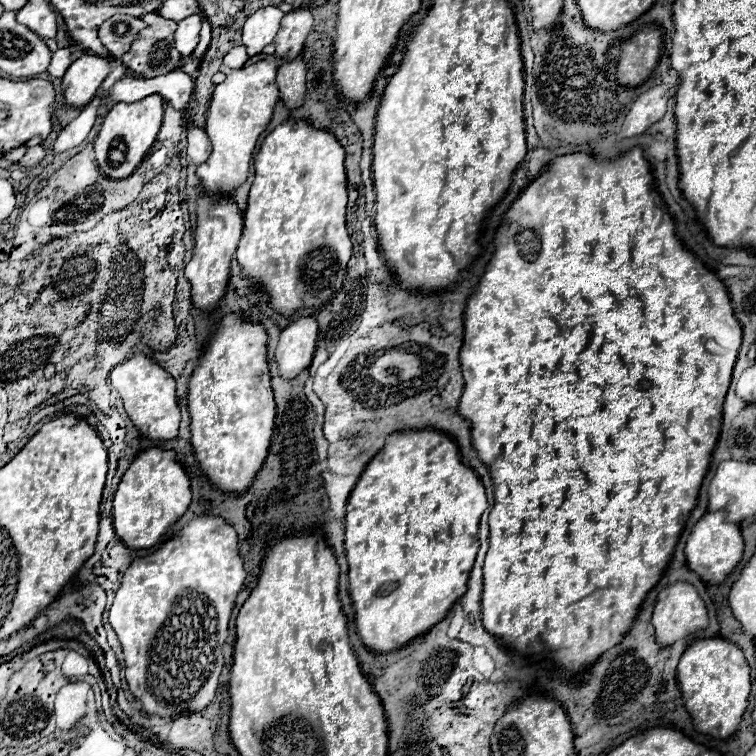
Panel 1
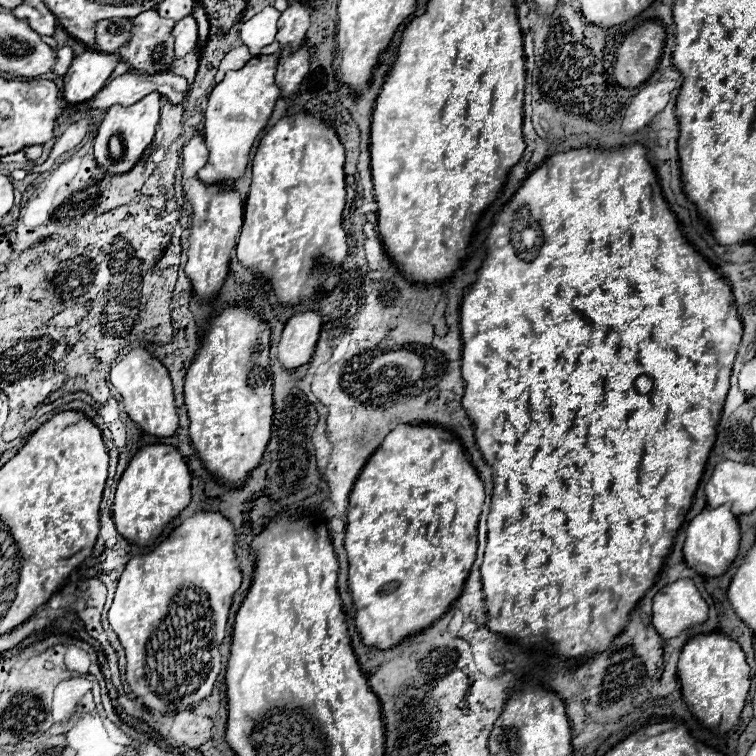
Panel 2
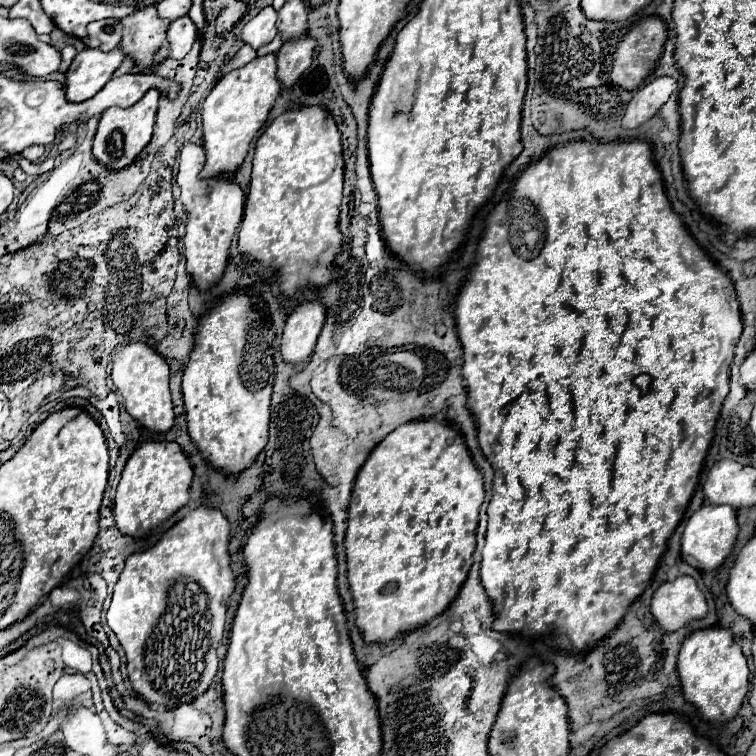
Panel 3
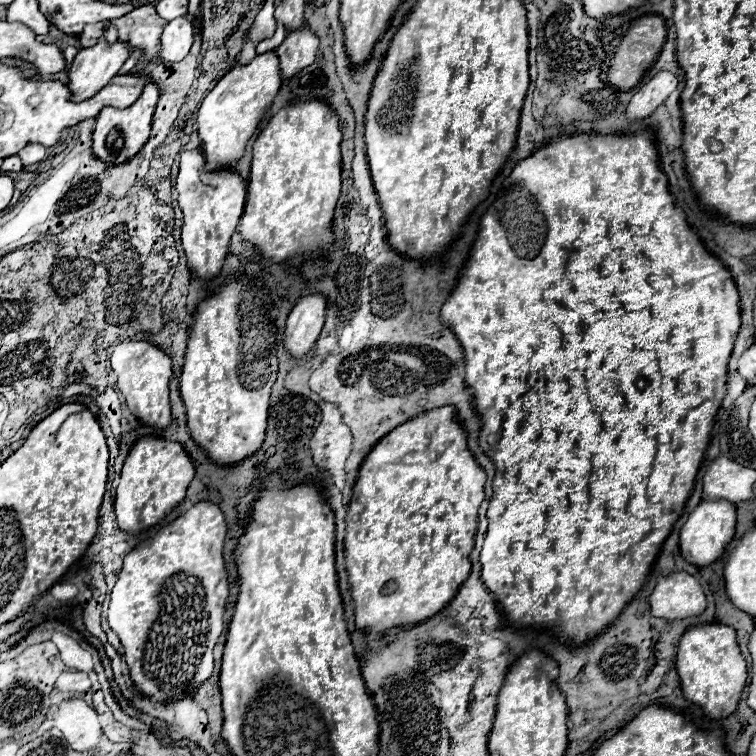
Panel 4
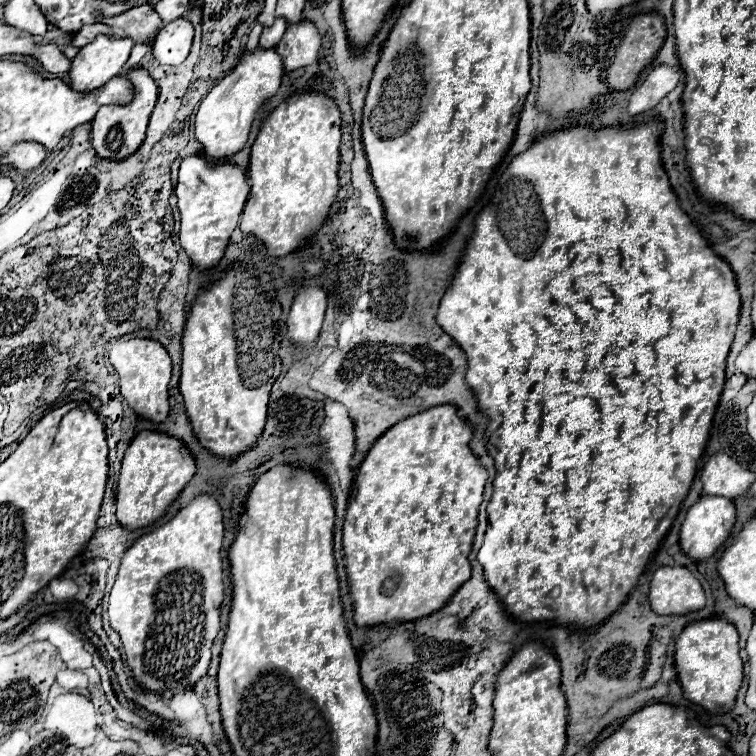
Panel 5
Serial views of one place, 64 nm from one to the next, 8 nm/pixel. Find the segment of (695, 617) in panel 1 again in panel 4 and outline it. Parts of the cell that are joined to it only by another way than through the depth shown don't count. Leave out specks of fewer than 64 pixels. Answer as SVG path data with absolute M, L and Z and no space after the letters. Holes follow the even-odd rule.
M684 570L668 576L658 576L654 592L650 594L652 614L670 622L698 616L706 608L706 596L694 576Z

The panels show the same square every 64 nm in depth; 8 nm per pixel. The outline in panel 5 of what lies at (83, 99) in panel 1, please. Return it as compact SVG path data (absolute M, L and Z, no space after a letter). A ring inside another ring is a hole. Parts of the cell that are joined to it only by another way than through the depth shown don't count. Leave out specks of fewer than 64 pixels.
M96 36L94 42L80 48L70 68L70 86L78 92L90 92L118 76L126 64L134 40Z

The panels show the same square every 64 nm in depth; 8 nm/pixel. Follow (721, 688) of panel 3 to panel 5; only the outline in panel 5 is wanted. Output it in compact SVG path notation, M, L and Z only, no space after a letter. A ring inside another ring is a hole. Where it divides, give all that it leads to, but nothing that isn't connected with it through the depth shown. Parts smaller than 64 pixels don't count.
M706 618L688 624L676 640L674 654L674 666L678 672L678 682L684 690L684 698L700 704L712 714L728 712L734 706L744 676L744 664L738 652L738 632L734 624L722 618Z

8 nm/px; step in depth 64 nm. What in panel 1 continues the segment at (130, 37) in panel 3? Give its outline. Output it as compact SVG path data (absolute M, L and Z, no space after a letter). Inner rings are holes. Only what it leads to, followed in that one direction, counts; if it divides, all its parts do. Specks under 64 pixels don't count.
M156 12L144 14L140 20L144 20L148 26L146 30L138 32L132 48L122 56L122 62L144 78L154 78L176 70L182 58L174 48L176 22L166 20Z

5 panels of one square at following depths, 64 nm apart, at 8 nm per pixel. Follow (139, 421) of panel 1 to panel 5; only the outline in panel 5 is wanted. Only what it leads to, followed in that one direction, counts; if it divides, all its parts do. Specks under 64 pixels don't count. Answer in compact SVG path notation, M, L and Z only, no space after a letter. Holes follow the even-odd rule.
M130 338L130 340L110 340L106 344L108 360L120 376L120 394L128 402L128 406L152 422L164 422L170 404L168 404L168 384L170 384L170 370L172 362L168 352L160 342L148 338Z

